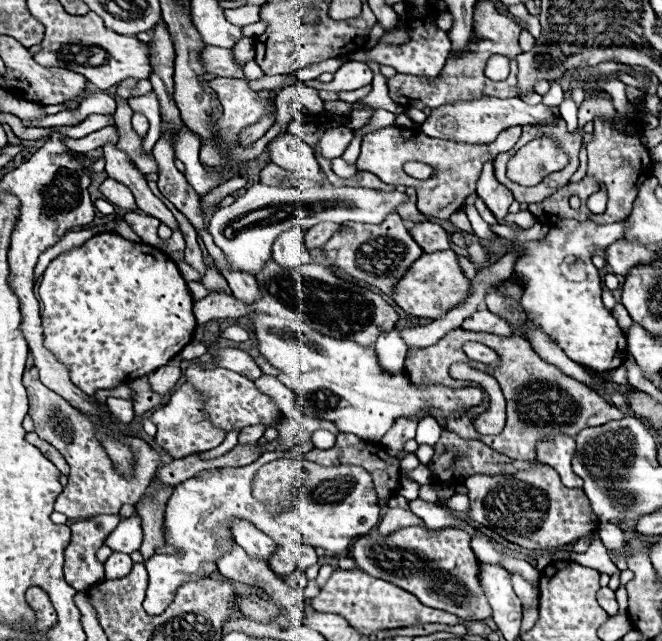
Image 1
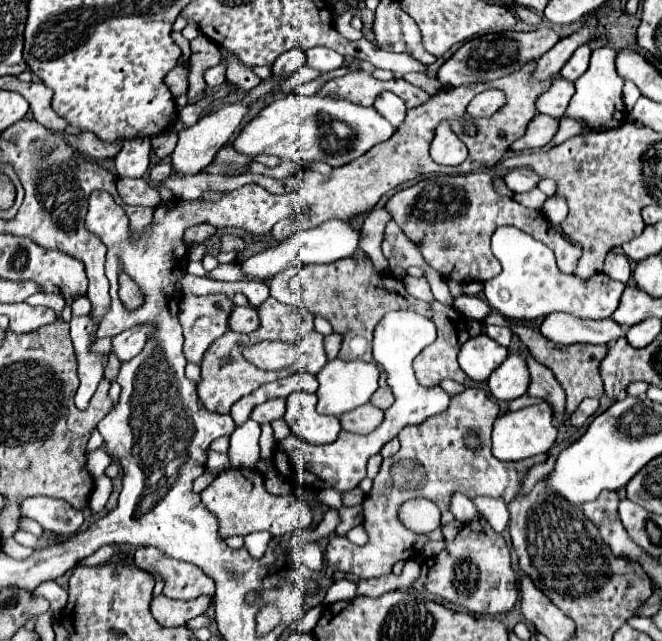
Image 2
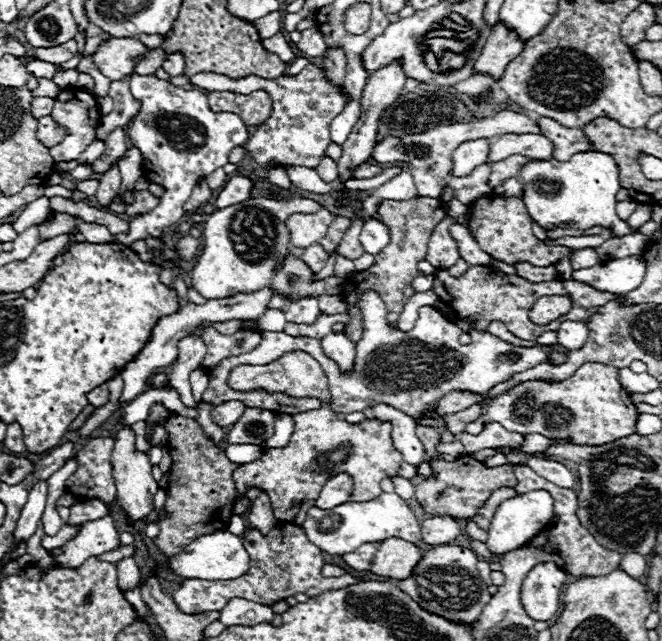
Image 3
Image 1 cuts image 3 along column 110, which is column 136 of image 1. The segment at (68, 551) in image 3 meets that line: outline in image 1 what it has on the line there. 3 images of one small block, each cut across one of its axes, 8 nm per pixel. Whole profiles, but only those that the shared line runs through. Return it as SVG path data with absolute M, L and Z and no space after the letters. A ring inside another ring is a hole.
M138 516L122 520L104 540L104 546L110 546L112 552L124 552L124 554L140 550L140 544L142 544L142 524Z

